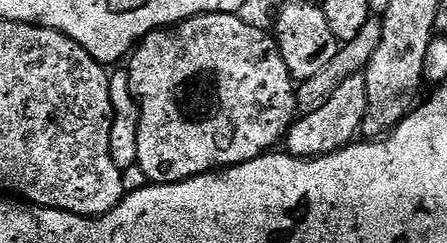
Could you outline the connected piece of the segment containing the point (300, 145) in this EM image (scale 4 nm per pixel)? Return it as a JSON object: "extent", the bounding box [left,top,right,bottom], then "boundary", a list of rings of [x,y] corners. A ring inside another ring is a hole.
{"extent":[284,77,365,159],"boundary":[[[352,77],[341,81],[334,91],[321,100],[313,111],[302,114],[290,126],[284,136],[284,150],[296,159],[317,159],[321,155],[330,155],[339,149],[348,147],[358,138],[361,118],[365,115],[365,81],[361,77]]]}

